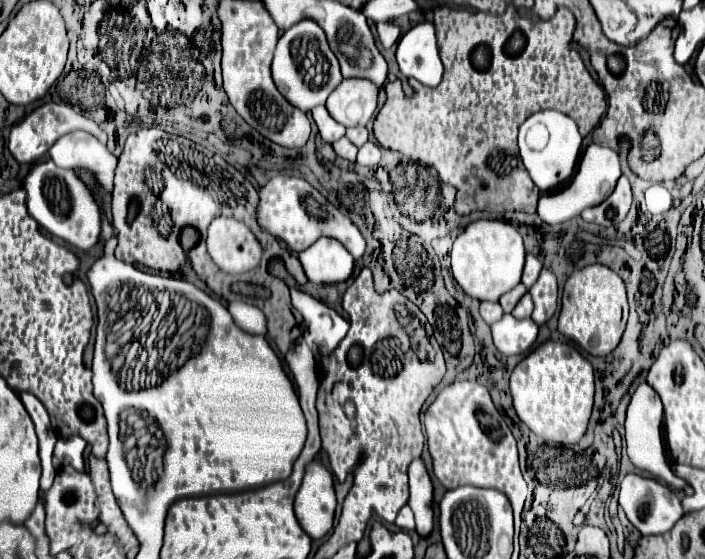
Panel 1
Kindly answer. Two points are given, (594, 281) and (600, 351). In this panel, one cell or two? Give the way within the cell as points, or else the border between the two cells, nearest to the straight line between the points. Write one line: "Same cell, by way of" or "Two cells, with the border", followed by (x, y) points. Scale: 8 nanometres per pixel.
Same cell, by way of (609, 316)

